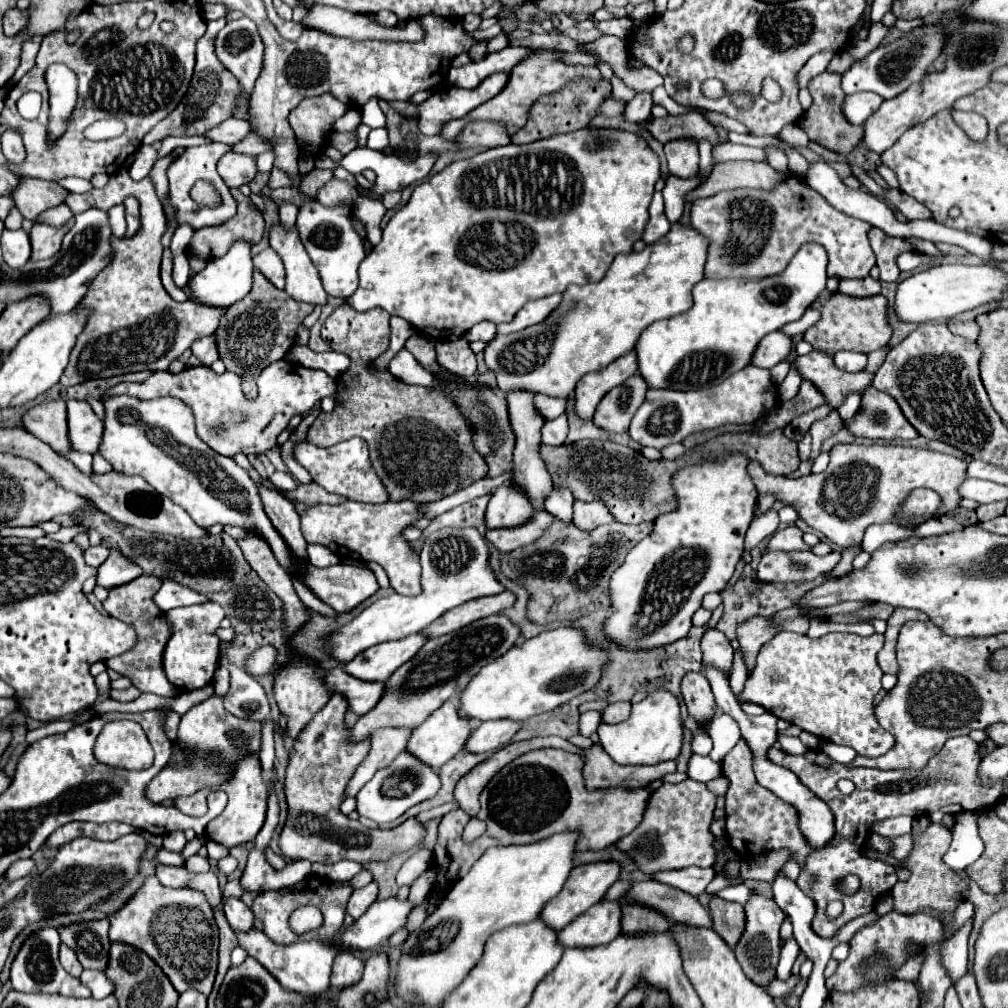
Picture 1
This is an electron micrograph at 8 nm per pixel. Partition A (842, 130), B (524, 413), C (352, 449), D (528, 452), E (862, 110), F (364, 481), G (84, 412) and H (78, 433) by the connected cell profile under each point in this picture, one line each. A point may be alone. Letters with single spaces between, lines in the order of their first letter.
A
B D
C F
E
G H

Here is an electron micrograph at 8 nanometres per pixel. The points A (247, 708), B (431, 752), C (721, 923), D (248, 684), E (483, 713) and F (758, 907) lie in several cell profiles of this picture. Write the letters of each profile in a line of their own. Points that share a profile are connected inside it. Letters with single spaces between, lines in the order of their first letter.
A D
B
C
E
F

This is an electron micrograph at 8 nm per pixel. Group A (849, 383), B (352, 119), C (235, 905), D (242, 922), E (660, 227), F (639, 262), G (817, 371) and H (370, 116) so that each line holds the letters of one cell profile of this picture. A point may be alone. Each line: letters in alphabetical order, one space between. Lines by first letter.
A G
B
C D
E
F
H

